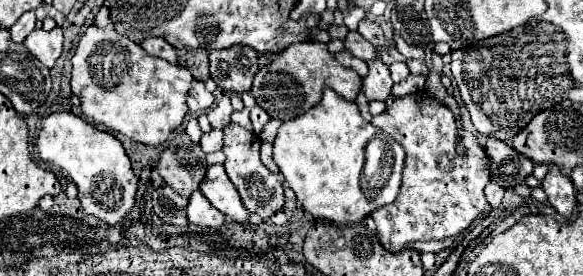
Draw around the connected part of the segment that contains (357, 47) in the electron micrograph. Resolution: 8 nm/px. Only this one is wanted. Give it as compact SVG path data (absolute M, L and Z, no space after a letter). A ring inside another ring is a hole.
M349 31L347 37L343 39L343 43L345 43L345 49L347 49L349 53L353 53L355 57L359 57L359 59L363 59L363 61L369 61L369 59L377 57L377 55L375 55L375 47L373 47L367 39L363 39L359 33Z

